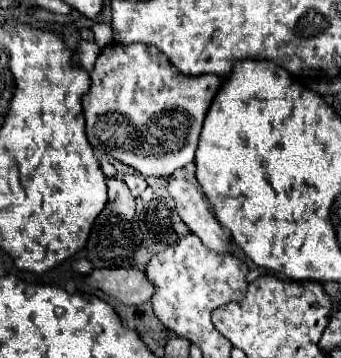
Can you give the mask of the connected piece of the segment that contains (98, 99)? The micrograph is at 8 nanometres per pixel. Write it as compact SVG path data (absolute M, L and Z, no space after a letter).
M111 43L101 49L97 63L91 71L91 79L93 85L89 93L83 97L83 111L87 119L87 139L93 145L93 149L101 149L109 153L111 157L133 167L145 177L173 175L177 169L185 167L195 159L199 131L205 113L211 105L211 99L219 89L221 77L213 73L203 73L197 77L183 75L153 45Z

